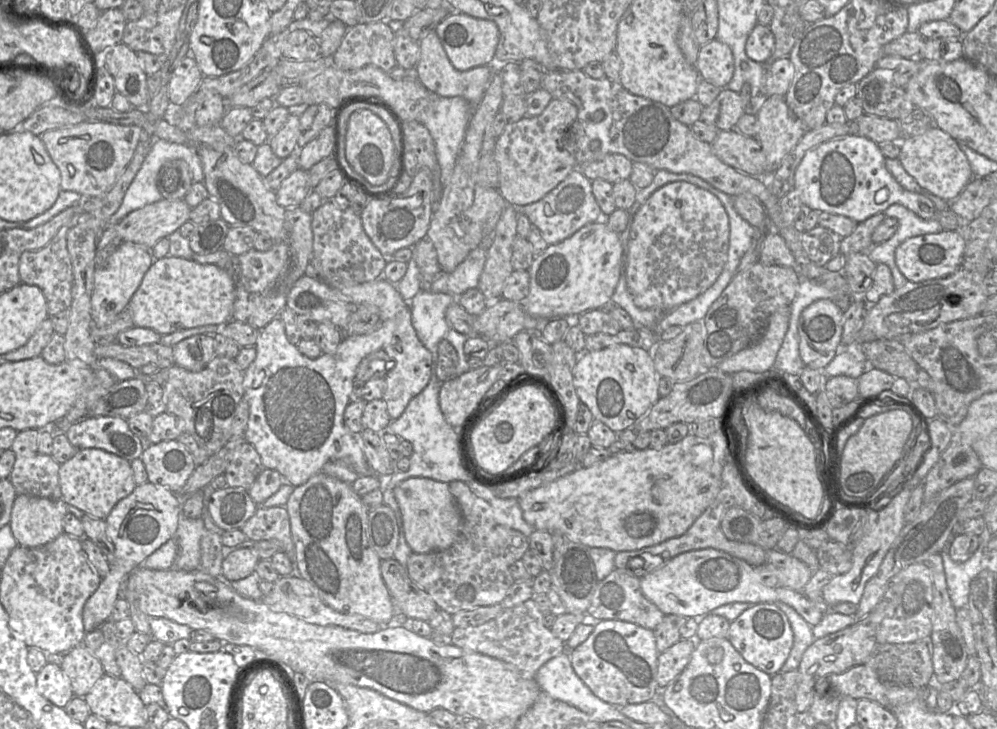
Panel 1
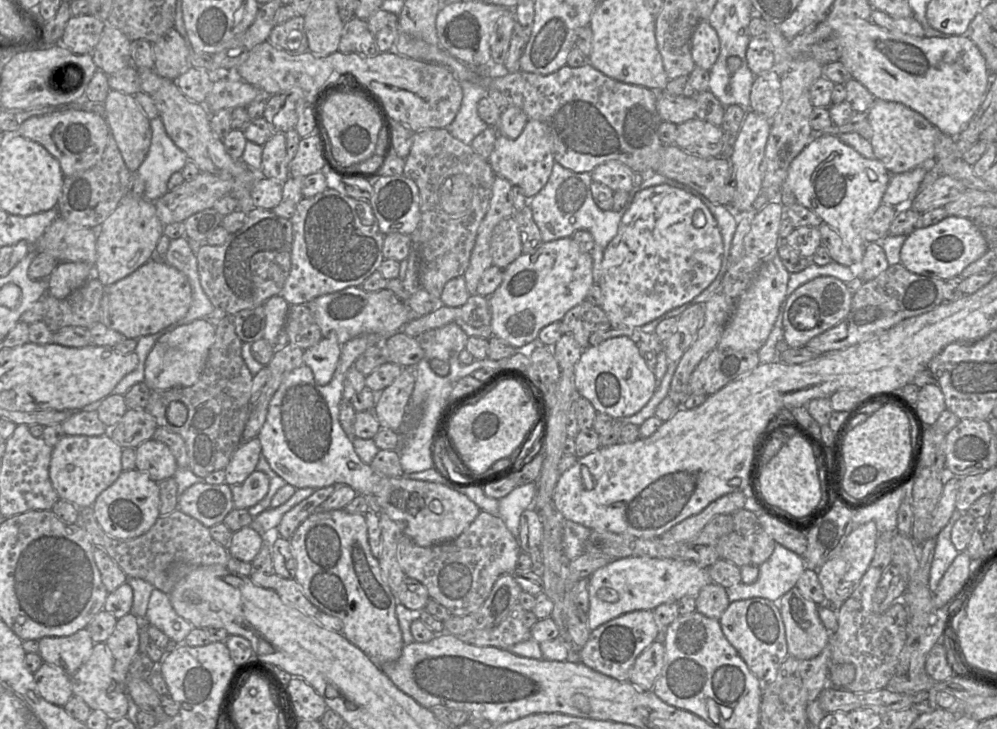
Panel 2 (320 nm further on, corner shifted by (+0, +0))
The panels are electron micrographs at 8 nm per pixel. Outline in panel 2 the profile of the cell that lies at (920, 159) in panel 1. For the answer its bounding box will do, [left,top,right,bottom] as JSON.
[867,99,937,174]

